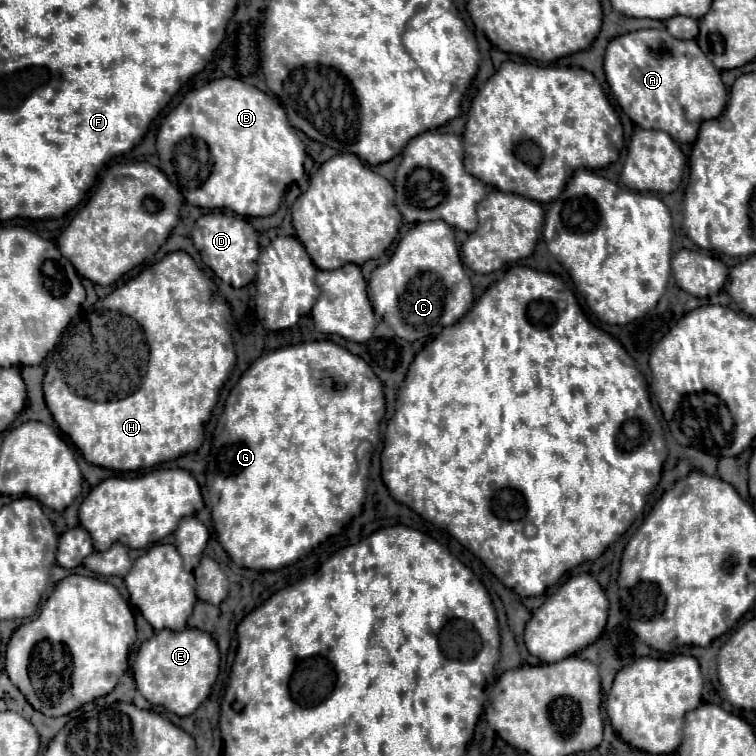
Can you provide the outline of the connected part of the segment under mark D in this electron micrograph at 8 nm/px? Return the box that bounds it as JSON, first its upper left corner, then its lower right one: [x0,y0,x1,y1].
[192,212,260,288]

